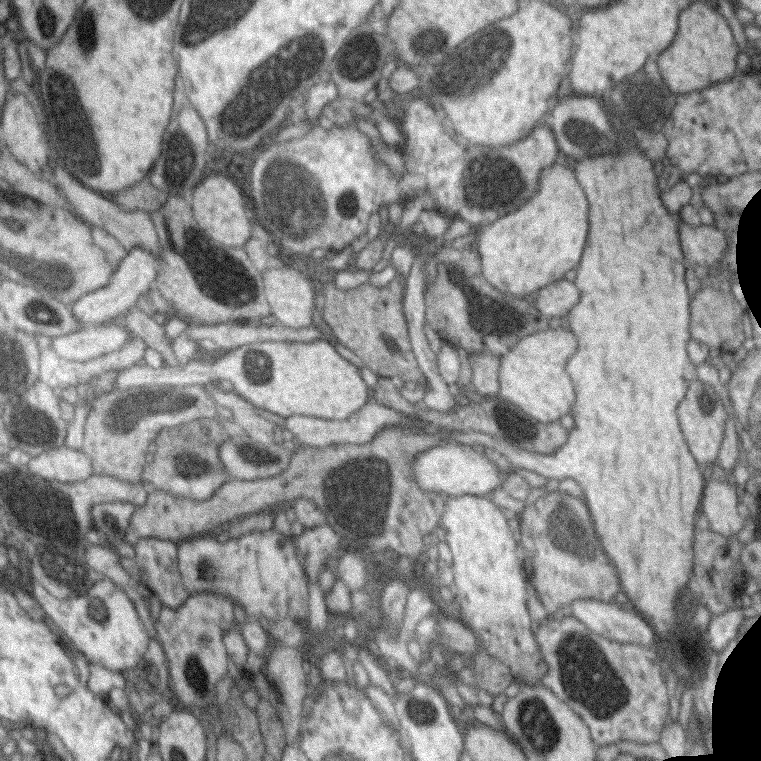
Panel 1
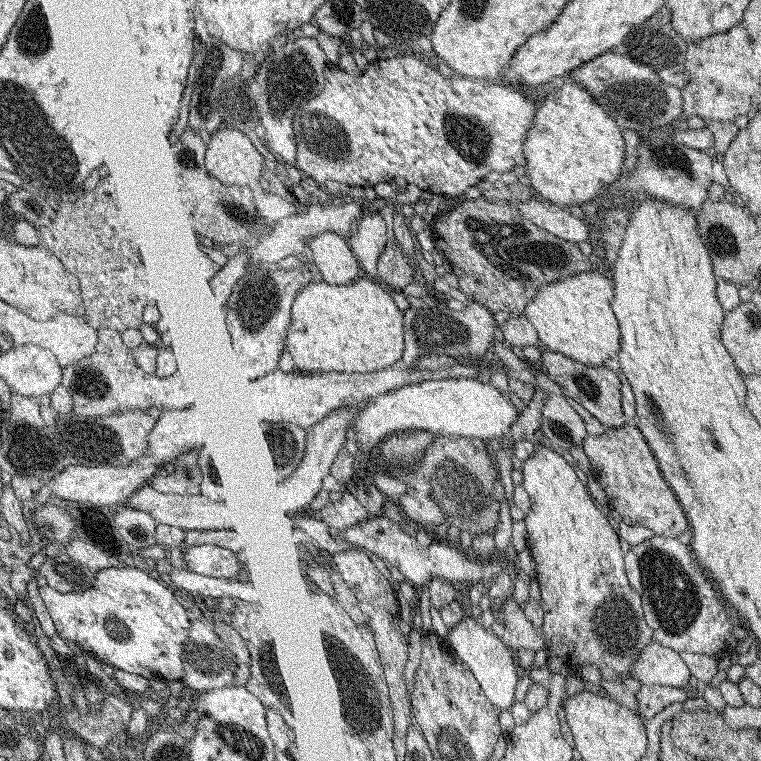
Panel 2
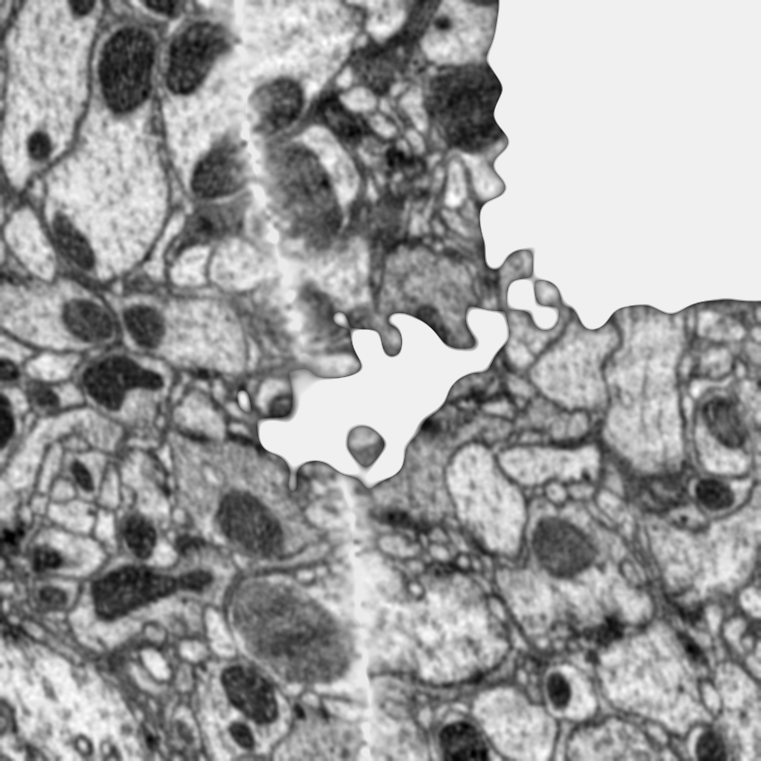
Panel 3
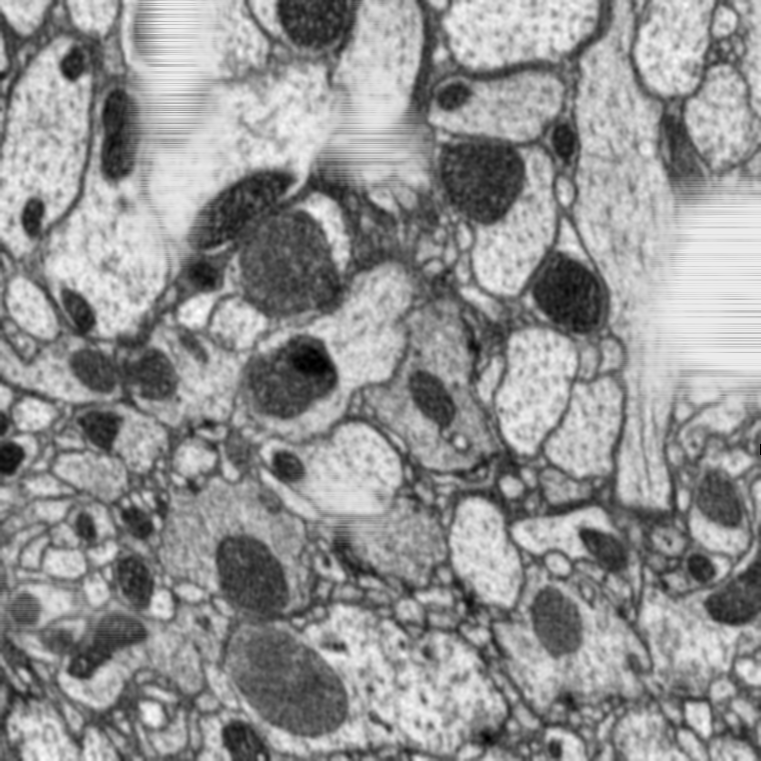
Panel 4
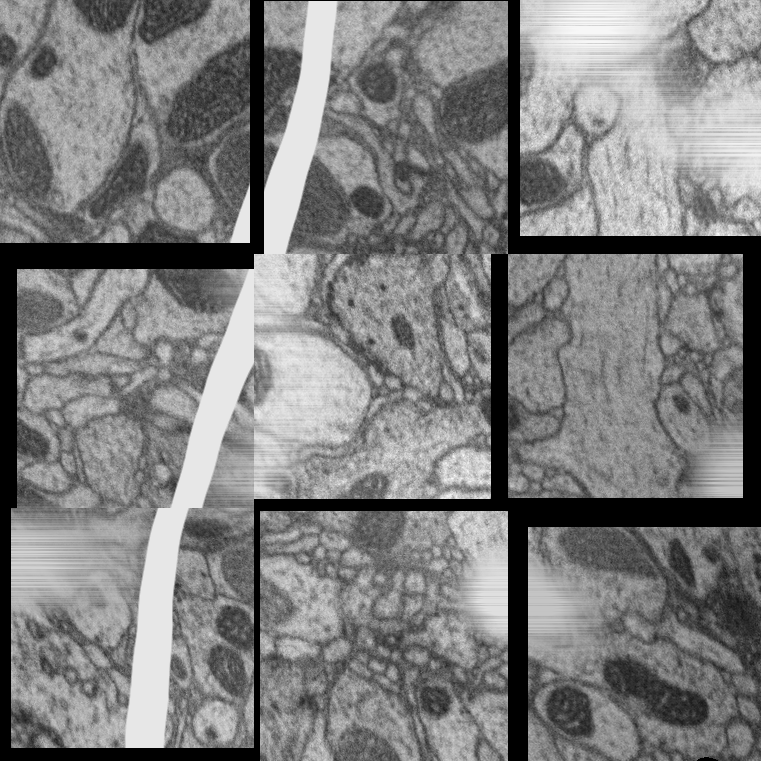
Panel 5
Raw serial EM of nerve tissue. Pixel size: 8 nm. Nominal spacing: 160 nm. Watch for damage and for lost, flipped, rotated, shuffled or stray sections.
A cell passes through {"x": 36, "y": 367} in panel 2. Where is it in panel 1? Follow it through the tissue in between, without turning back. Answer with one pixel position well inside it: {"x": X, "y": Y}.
{"x": 88, "y": 345}

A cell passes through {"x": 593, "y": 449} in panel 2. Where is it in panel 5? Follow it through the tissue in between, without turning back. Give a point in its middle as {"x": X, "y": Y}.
{"x": 593, "y": 556}

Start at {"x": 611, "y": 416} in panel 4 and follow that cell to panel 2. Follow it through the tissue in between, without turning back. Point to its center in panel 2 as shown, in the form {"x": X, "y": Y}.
{"x": 575, "y": 322}

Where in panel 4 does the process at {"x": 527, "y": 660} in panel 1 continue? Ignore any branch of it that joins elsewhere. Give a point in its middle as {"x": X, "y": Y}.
{"x": 486, "y": 564}

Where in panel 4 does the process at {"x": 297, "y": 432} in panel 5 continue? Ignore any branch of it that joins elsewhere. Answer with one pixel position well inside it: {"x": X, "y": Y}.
{"x": 356, "y": 473}

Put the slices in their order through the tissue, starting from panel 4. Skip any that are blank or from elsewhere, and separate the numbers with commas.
4, 3, 5, 1, 2

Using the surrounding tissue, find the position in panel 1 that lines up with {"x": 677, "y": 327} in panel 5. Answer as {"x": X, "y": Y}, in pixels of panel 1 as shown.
{"x": 715, "y": 331}

